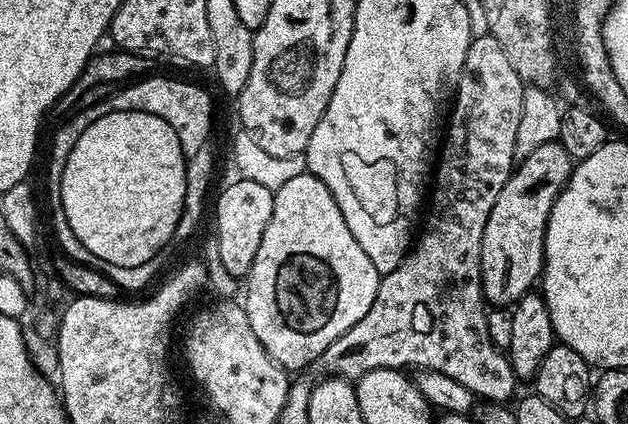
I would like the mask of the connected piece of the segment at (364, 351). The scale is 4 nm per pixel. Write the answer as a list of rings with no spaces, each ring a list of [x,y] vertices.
[[[487,34],[473,35],[466,50],[466,62],[462,66],[454,103],[446,120],[446,135],[434,168],[434,183],[430,188],[432,213],[425,224],[423,221],[422,231],[404,261],[394,270],[381,275],[378,294],[370,310],[366,310],[366,318],[350,326],[346,334],[339,336],[320,355],[318,368],[324,374],[359,378],[379,368],[429,368],[450,374],[450,378],[458,378],[458,382],[462,382],[462,386],[469,388],[481,401],[488,400],[484,402],[496,406],[507,405],[517,395],[518,381],[508,357],[494,346],[494,342],[490,342],[490,334],[486,330],[488,312],[480,277],[480,243],[482,230],[486,230],[486,218],[490,218],[494,201],[498,199],[498,194],[502,194],[502,186],[506,186],[512,177],[513,167],[518,160],[515,139],[518,122],[521,121],[525,87],[517,71],[510,66],[501,43]]]

